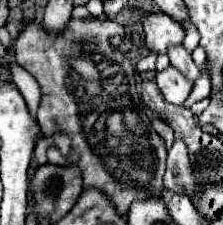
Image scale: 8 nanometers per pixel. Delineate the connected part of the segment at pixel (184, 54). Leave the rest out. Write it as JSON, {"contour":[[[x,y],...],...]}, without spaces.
{"contour":[[[183,44],[171,46],[171,50],[167,50],[167,54],[169,54],[169,58],[171,58],[171,64],[173,64],[177,70],[181,70],[181,72],[185,74],[185,78],[197,80],[197,78],[201,76],[199,68],[195,66],[195,62],[193,62],[193,58],[191,58],[191,52],[189,52]]]}

